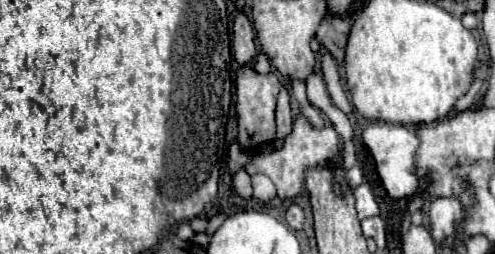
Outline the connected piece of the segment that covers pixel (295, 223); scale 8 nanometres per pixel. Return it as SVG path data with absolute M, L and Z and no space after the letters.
M291 205L287 209L287 225L293 229L303 229L303 209L299 205Z

